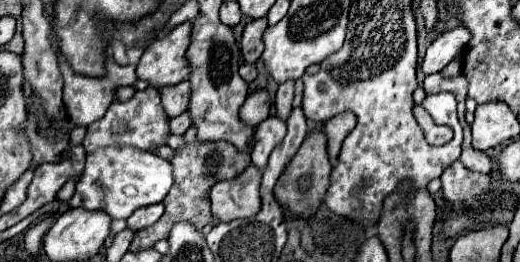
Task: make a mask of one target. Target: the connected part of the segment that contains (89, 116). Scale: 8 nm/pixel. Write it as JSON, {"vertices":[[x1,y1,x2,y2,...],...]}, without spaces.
{"vertices":[[60,57,60,69,62,69,62,77,64,77,64,107,68,105,68,115,76,125,88,127,90,123,94,123,96,119,104,117,104,113,114,99,114,91,120,85,134,85,138,81,136,77,136,67,134,65,116,65,112,59,106,65,106,75,102,79,92,79,92,77,84,77,84,75,76,75,70,71,68,63]]}

